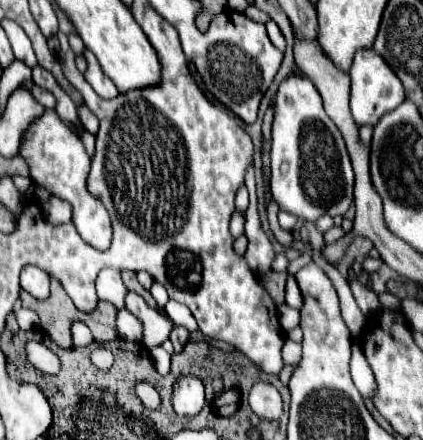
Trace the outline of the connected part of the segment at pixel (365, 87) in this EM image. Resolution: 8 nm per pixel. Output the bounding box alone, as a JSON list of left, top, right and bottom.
[350,50,404,126]

